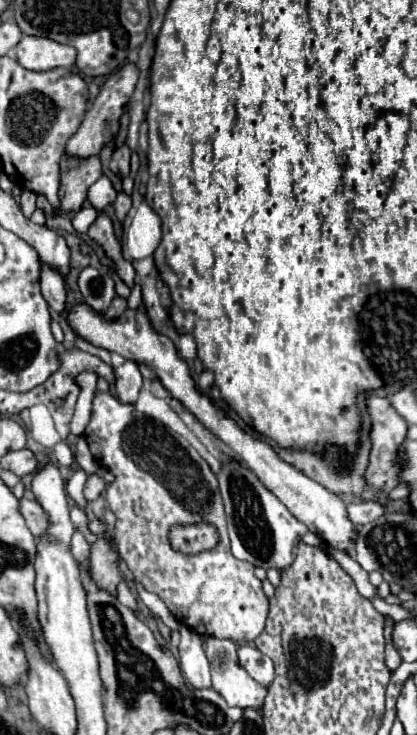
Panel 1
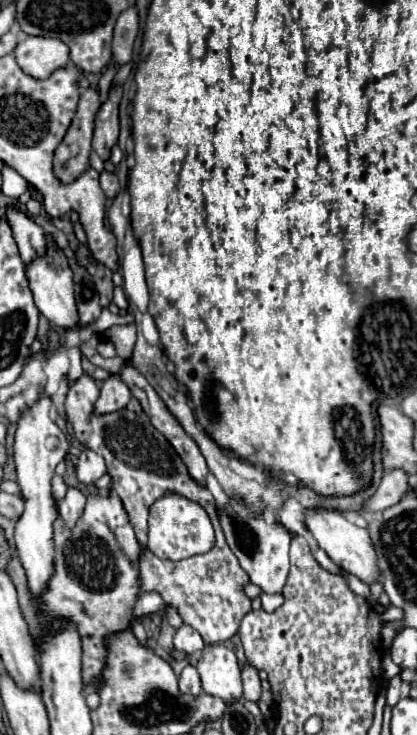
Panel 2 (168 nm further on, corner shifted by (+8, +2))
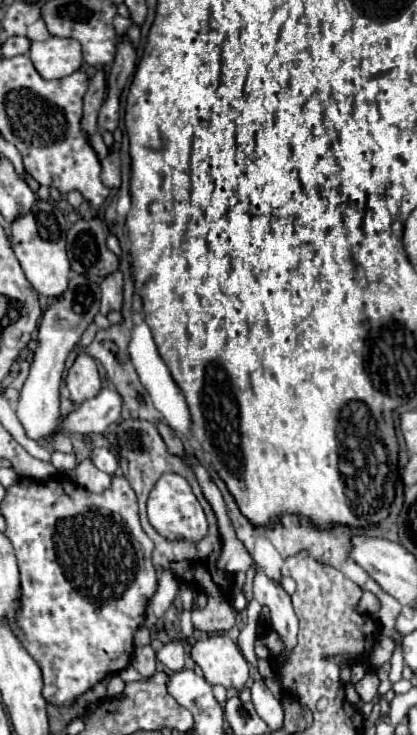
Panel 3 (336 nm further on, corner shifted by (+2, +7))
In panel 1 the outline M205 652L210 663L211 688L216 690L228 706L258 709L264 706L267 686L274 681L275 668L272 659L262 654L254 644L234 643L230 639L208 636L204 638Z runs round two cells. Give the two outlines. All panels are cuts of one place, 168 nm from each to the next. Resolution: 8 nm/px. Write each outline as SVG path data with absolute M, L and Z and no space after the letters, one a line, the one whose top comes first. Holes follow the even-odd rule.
M214 636L205 637L204 643L206 656L210 663L211 688L224 698L228 706L242 708L242 710L253 708L256 711L262 708L266 695L268 695L267 687L254 680L239 664L237 643L230 639L216 638Z
M254 644L237 645L239 664L246 673L263 686L269 686L275 677L275 668L272 659L262 654Z

